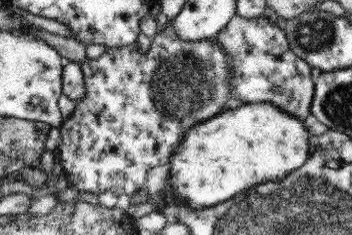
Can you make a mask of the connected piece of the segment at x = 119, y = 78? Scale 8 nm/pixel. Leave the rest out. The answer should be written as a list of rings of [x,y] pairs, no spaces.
[[[169,19],[161,30],[157,32],[152,39],[152,44],[146,52],[140,52],[137,50],[135,44],[126,45],[123,47],[116,47],[106,50],[105,53],[96,58],[96,60],[85,59],[81,64],[82,74],[84,75],[84,96],[76,98],[74,100],[74,110],[68,117],[64,117],[59,127],[60,143],[56,147],[55,151],[50,155],[56,158],[56,162],[60,164],[62,175],[66,177],[68,187],[72,187],[79,192],[92,192],[92,194],[100,195],[107,190],[110,190],[112,194],[120,196],[120,194],[131,195],[140,188],[142,184],[146,183],[146,174],[150,168],[154,166],[166,165],[169,166],[171,162],[171,156],[175,154],[180,142],[184,138],[184,134],[190,131],[196,124],[212,118],[220,114],[226,109],[226,102],[230,100],[233,95],[231,89],[231,69],[232,61],[230,61],[229,54],[225,54],[221,42],[217,39],[217,36],[212,38],[204,38],[204,40],[182,40],[174,30],[173,19]]]

